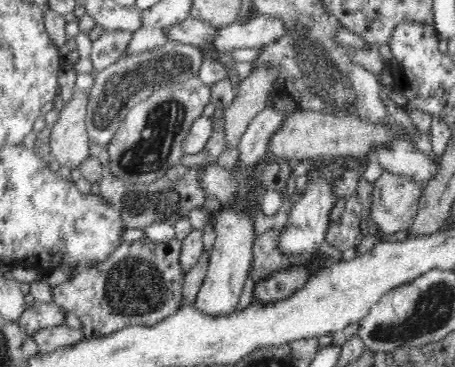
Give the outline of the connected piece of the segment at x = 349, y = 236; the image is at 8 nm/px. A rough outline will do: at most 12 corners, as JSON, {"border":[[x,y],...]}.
{"border":[[362,204],[346,210],[325,230],[325,241],[343,252],[362,242]]}

